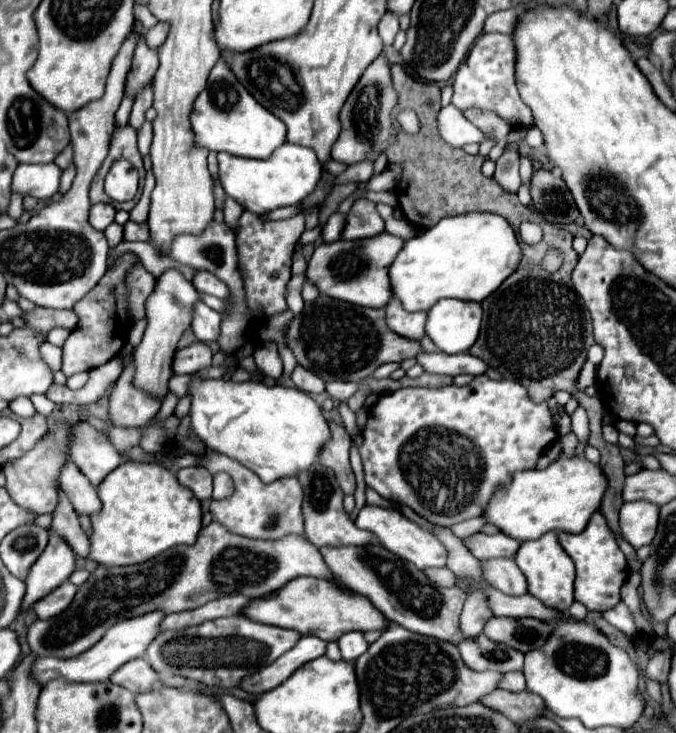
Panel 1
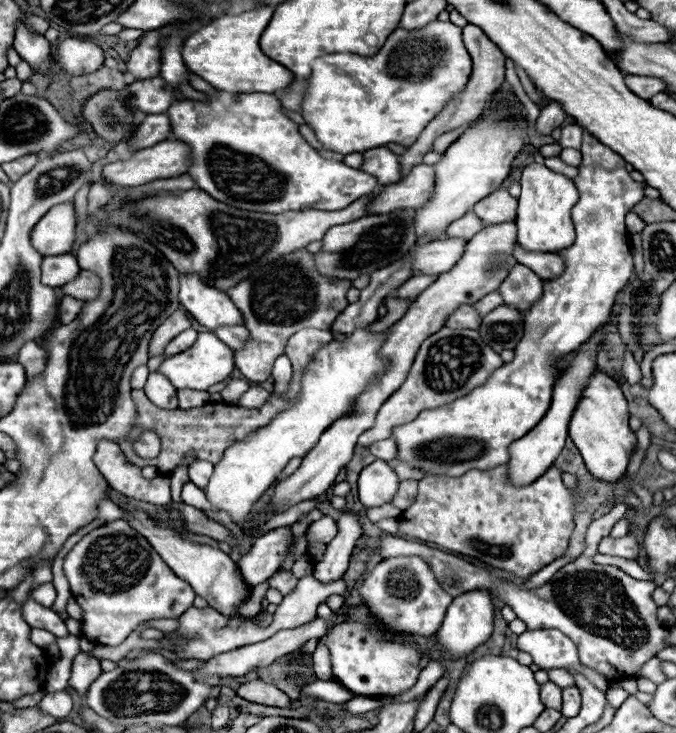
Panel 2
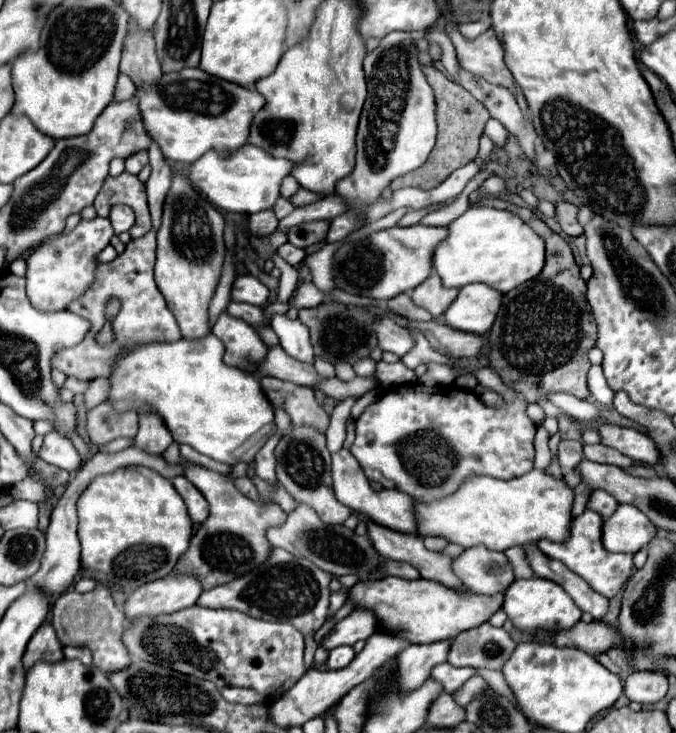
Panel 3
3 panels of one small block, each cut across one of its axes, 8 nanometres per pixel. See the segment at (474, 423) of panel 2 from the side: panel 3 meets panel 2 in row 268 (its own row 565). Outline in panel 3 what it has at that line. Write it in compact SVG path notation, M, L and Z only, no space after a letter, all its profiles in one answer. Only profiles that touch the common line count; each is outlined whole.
M586 510L584 514L580 514L578 518L574 518L570 522L570 536L568 542L548 542L548 540L540 540L536 542L536 546L542 550L542 554L560 560L568 570L572 570L574 574L578 574L580 578L584 578L590 588L606 598L612 598L620 592L622 584L632 576L634 572L634 564L632 564L632 556L630 554L612 554L608 550L604 550L602 546L602 518L598 514L592 514L592 510Z

